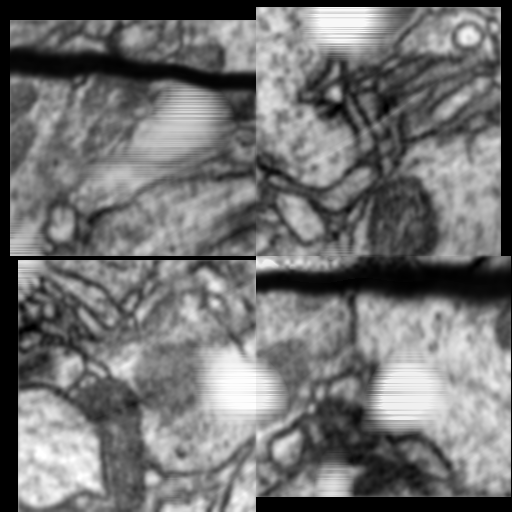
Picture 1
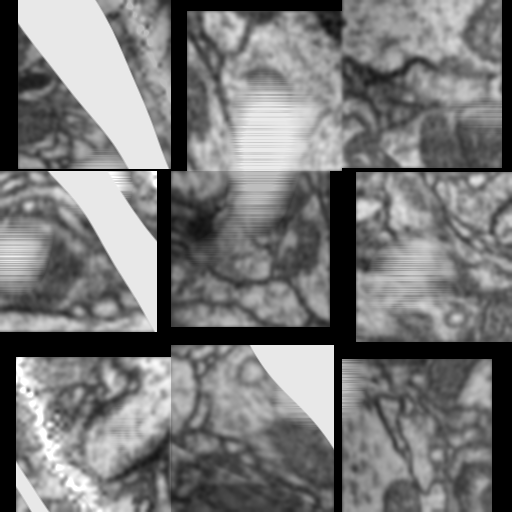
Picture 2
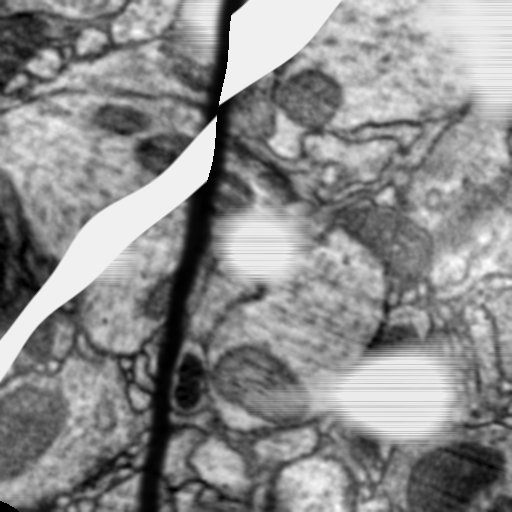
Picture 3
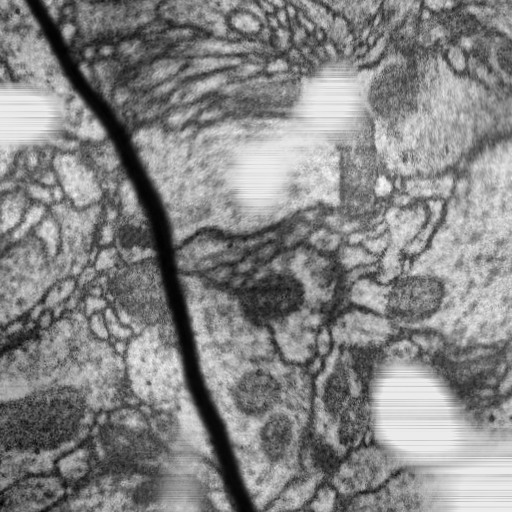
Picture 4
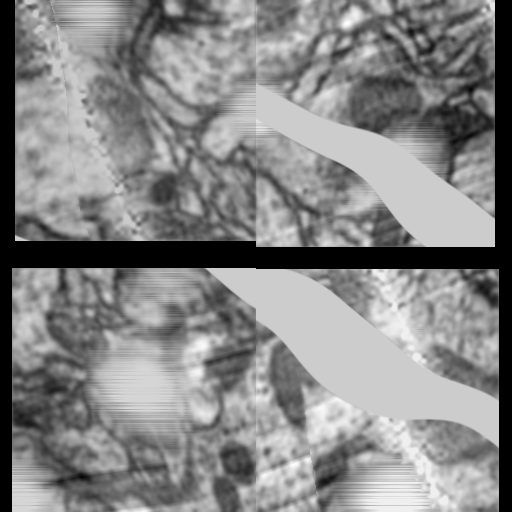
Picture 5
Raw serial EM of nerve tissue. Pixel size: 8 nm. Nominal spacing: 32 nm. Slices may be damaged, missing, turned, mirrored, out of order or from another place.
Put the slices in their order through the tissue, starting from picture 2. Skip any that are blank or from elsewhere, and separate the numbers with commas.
2, 3, 4, 1, 5

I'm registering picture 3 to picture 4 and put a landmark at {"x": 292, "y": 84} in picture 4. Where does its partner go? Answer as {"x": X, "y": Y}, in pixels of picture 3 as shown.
{"x": 412, "y": 341}

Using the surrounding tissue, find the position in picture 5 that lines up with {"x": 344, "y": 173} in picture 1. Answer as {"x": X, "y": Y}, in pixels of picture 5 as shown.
{"x": 167, "y": 85}

